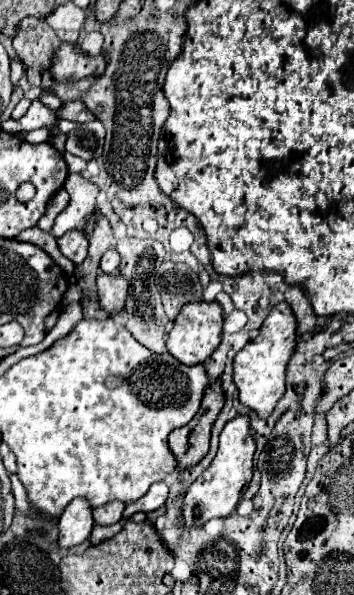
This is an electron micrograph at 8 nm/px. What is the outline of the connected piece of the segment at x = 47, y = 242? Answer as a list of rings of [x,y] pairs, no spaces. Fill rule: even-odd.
[[[34,226],[34,228],[28,228],[28,230],[20,232],[20,234],[16,236],[16,240],[18,240],[18,242],[30,242],[30,244],[36,244],[36,246],[44,248],[44,252],[48,252],[48,254],[52,256],[52,260],[56,260],[56,264],[60,264],[60,268],[64,268],[66,274],[74,274],[76,264],[74,264],[72,260],[68,260],[68,258],[60,252],[58,242],[56,242],[56,238],[54,238],[52,234],[48,234],[48,232],[44,232],[44,230],[40,230],[38,226]]]

